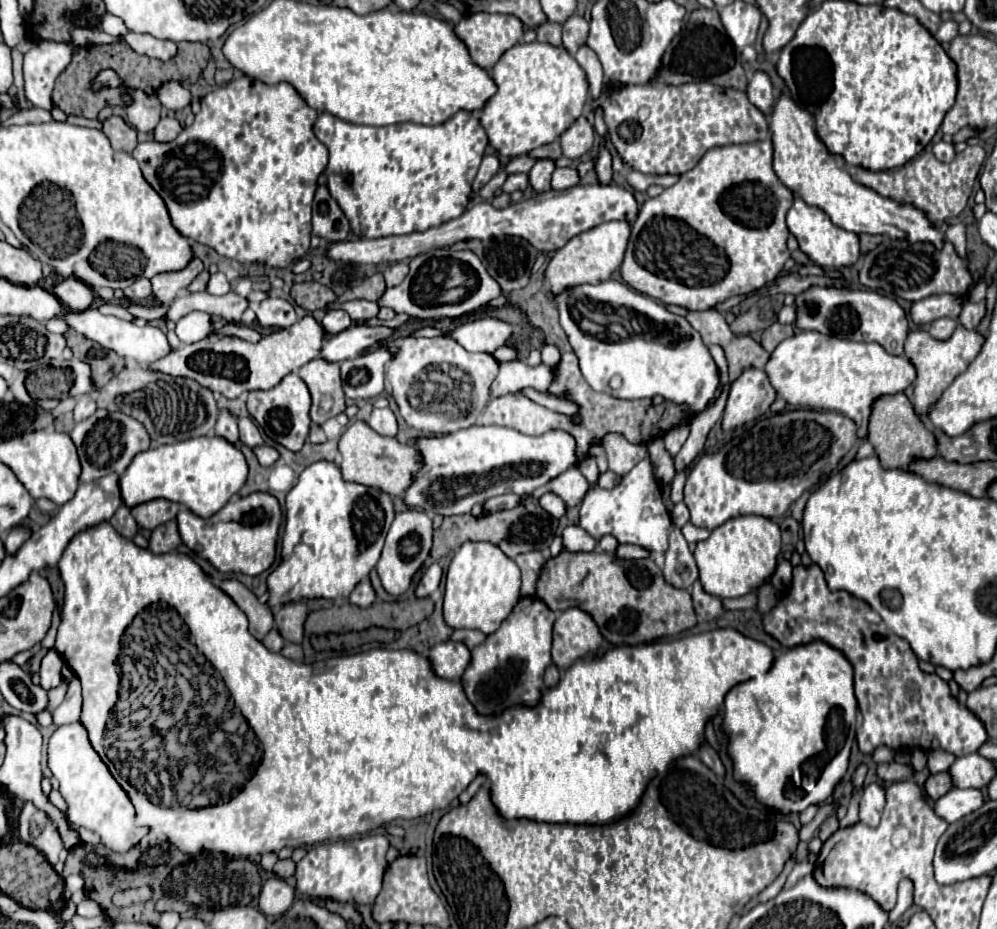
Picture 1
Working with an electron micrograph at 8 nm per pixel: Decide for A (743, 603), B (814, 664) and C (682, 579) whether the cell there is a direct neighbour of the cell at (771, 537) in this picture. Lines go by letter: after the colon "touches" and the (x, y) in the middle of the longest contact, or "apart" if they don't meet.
A: touches (738, 597)
B: apart
C: touches (696, 565)

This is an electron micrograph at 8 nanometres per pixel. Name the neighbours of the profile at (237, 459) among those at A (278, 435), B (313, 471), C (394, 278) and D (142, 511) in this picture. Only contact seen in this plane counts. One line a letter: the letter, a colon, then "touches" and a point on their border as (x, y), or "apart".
A: apart
B: apart
C: apart
D: touches (158, 498)

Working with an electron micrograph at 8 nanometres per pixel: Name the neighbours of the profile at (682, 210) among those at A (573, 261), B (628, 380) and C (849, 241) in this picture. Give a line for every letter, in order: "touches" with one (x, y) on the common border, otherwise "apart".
A: touches (626, 248)
B: touches (640, 292)
C: touches (786, 215)

